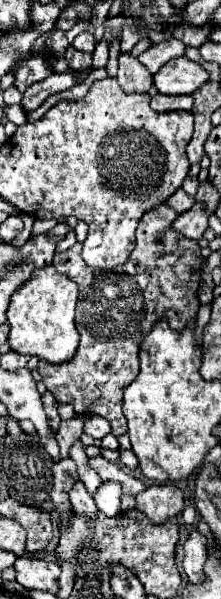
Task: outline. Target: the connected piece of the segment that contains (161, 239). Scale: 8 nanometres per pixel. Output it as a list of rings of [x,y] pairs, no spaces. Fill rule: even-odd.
[[[161,203],[153,209],[149,209],[137,225],[137,247],[131,255],[131,259],[125,263],[125,273],[103,273],[97,271],[81,259],[81,243],[75,243],[71,249],[57,253],[53,259],[53,265],[59,273],[67,275],[71,281],[79,287],[79,301],[77,301],[77,315],[75,325],[79,331],[79,349],[77,355],[69,363],[61,363],[57,367],[49,367],[49,363],[39,363],[39,373],[43,377],[43,383],[47,391],[53,393],[57,403],[71,403],[75,407],[77,415],[99,415],[111,423],[111,433],[115,437],[121,437],[127,433],[127,421],[121,413],[123,403],[123,391],[127,385],[133,383],[133,379],[139,373],[139,345],[141,339],[151,331],[151,325],[167,317],[169,325],[173,329],[183,329],[189,323],[195,321],[195,315],[199,311],[199,299],[197,289],[201,283],[201,247],[195,239],[189,239],[173,229],[173,221],[177,217],[177,211],[173,211],[169,205]]]

